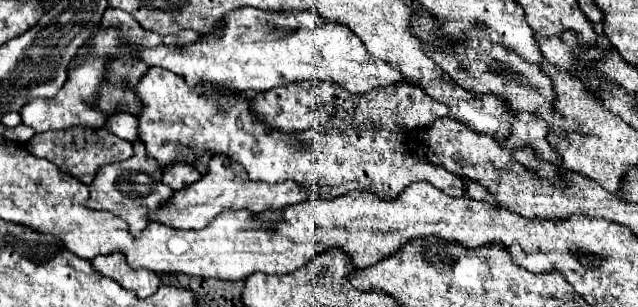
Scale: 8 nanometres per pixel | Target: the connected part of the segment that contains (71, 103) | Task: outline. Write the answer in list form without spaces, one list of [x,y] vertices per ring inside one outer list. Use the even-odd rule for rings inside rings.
[[[110,26],[110,28],[100,28],[90,44],[88,44],[88,56],[68,68],[68,80],[64,82],[64,88],[60,88],[60,92],[56,94],[54,100],[30,100],[28,104],[24,104],[24,108],[20,108],[20,116],[22,122],[30,128],[34,128],[38,134],[40,132],[48,132],[48,130],[64,130],[64,128],[74,128],[74,126],[82,126],[82,128],[104,128],[110,114],[102,112],[98,108],[98,92],[100,92],[100,84],[106,80],[108,74],[108,64],[114,56],[118,56],[118,52],[122,48],[132,48],[128,44],[120,44],[120,30]]]

